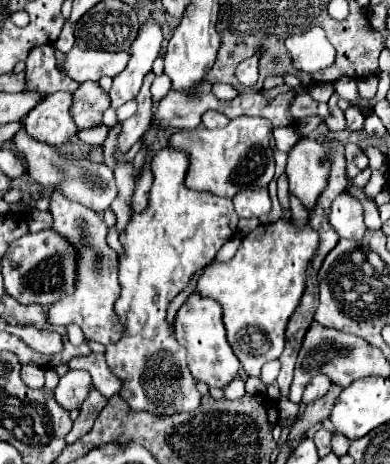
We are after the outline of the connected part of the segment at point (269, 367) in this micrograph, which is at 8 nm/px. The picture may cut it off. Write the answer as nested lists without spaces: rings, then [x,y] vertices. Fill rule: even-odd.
[[[279,359],[265,363],[265,367],[263,367],[263,371],[261,371],[261,381],[263,381],[263,383],[267,383],[267,385],[269,385],[269,383],[273,383],[273,381],[277,379],[277,375],[279,375],[279,367],[281,367]]]

